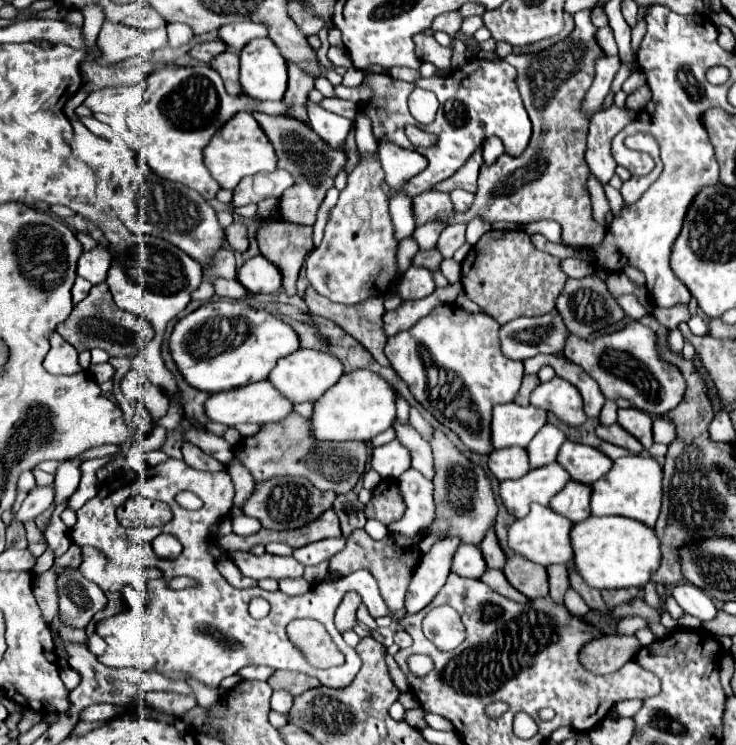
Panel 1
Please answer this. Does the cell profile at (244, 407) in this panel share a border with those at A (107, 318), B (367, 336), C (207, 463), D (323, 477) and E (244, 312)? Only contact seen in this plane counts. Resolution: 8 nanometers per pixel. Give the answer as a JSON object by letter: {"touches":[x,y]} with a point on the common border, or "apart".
{"A":"apart","B":"apart","C":"apart","D":{"touches":[276,421]},"E":{"touches":[238,386]}}

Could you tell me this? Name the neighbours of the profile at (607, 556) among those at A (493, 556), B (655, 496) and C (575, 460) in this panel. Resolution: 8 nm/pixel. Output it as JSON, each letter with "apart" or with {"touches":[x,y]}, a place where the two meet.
{"A":"apart","B":{"touches":[624,517]},"C":"apart"}

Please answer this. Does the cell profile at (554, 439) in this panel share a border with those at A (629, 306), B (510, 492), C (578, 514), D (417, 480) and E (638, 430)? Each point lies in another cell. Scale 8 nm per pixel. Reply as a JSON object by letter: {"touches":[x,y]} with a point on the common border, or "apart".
{"A":"apart","B":{"touches":[542,466]},"C":"apart","D":"apart","E":"apart"}

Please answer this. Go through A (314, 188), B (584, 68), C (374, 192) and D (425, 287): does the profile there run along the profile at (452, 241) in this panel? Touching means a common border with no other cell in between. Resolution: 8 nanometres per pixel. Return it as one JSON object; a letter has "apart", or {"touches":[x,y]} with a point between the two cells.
{"A":"apart","B":{"touches":[457,223]},"C":"apart","D":"apart"}

